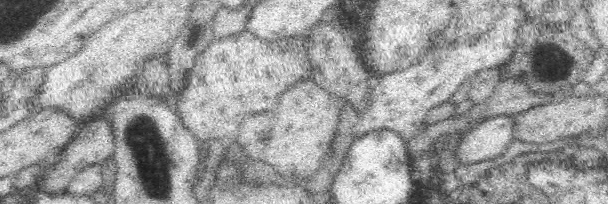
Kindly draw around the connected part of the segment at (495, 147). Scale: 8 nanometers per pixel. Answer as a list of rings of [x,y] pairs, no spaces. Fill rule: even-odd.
[[[515,115],[491,117],[461,136],[459,146],[455,148],[455,159],[458,160],[460,165],[493,160],[507,151],[509,144],[514,141],[513,132],[515,132]]]

